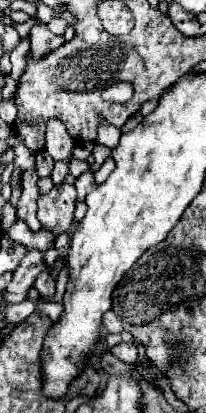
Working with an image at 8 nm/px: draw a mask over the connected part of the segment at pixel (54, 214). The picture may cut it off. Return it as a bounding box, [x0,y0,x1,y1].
[37,184,77,234]

